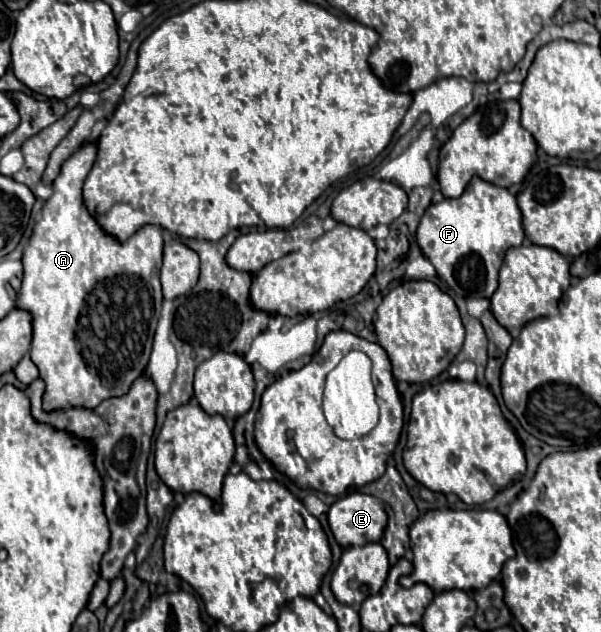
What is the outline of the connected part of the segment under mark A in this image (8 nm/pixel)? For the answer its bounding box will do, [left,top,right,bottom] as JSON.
[17,143,161,411]

